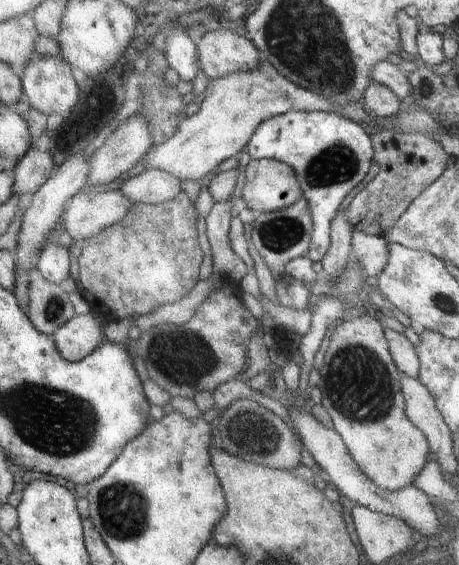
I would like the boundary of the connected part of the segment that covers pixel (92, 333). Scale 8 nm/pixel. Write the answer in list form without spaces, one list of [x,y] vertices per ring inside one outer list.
[[[92,312],[77,315],[66,321],[53,334],[58,352],[67,361],[81,361],[106,340],[102,339],[101,326],[96,323]]]

